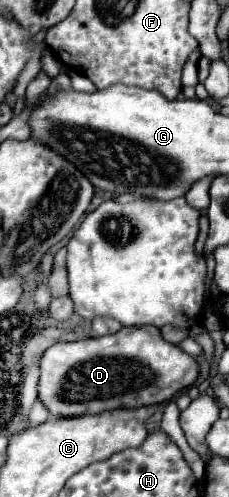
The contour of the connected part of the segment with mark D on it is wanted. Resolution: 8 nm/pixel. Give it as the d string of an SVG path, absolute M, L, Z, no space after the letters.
M133 326L133 328L123 328L111 336L87 338L79 342L59 342L47 348L45 354L41 356L39 398L55 418L101 414L105 410L139 408L139 406L167 402L171 396L185 392L197 380L197 376L199 376L197 360L187 352L183 352L179 346L165 342L159 328Z

